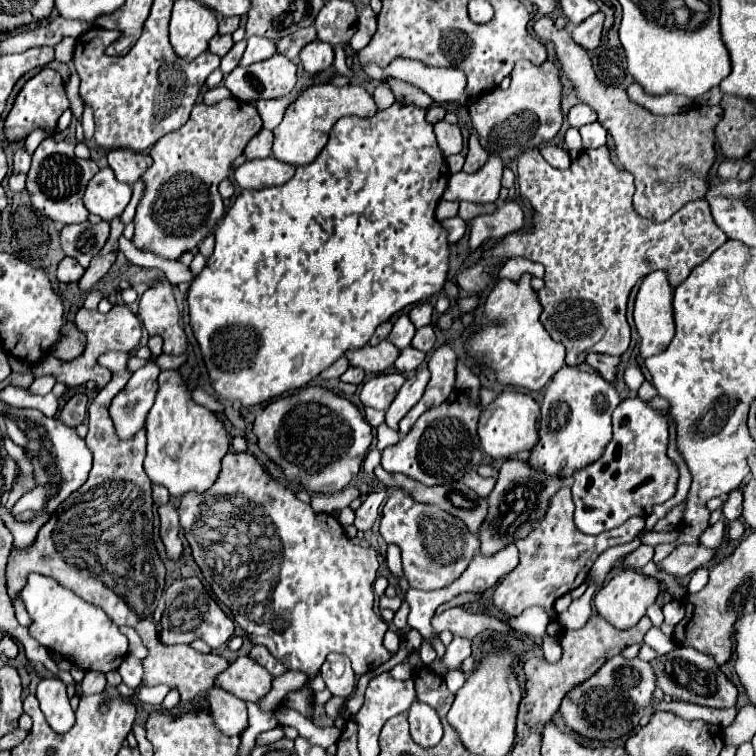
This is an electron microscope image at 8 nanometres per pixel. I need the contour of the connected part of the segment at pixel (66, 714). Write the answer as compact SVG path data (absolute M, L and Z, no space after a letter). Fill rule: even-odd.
M43 678L37 686L37 698L41 702L41 710L49 722L49 726L63 734L69 732L75 724L75 712L69 704L67 686L59 678Z

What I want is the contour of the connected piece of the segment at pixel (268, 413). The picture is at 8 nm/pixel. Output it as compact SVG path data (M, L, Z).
M307 386L291 396L273 400L255 418L253 432L259 448L281 466L293 484L319 494L343 490L351 478L359 474L373 440L371 426L365 422L359 408L321 386Z

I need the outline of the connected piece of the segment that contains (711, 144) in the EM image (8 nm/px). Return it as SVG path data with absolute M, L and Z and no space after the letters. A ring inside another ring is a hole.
M543 16L533 24L535 34L541 40L553 42L557 48L557 58L561 60L561 72L575 86L579 100L589 104L597 114L599 122L615 140L615 156L619 164L635 174L635 210L653 220L665 222L687 202L705 196L709 184L705 182L709 168L715 162L715 126L723 118L721 106L693 106L685 114L677 116L653 116L639 104L631 102L623 88L603 86L593 72L587 50L579 48L569 32L557 30L553 18ZM657 120L657 126L655 126Z

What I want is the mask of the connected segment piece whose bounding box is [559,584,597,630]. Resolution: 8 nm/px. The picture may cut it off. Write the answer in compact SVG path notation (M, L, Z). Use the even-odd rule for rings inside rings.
M587 584L587 589L583 596L571 602L571 606L559 614L559 624L561 628L569 630L569 628L581 628L585 626L587 618L593 614L592 599L597 586L595 584Z

